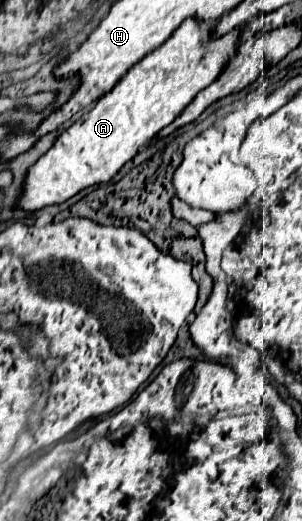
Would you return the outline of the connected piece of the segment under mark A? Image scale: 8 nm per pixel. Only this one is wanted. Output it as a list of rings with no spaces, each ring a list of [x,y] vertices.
[[[185,19],[161,47],[139,61],[139,65],[133,65],[103,99],[83,111],[77,121],[57,137],[55,145],[29,169],[25,193],[17,205],[35,211],[45,205],[63,203],[85,187],[111,181],[143,145],[175,121],[201,89],[215,81],[217,73],[221,73],[235,55],[243,29],[245,25],[211,39],[213,29],[205,29],[203,21]]]

